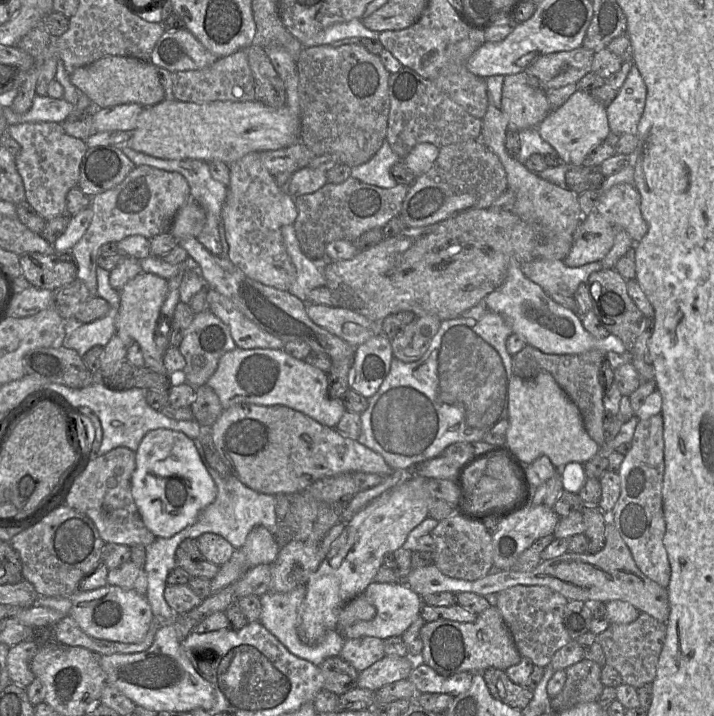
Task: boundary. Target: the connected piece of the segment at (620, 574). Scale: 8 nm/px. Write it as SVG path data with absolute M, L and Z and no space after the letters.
M608 515L606 524L605 546L594 555L566 552L559 557L542 560L531 571L497 570L474 581L449 577L443 574L433 563L426 567L412 569L404 581L421 597L437 592L452 592L454 594L473 592L486 596L488 594L498 594L516 585L547 586L569 601L578 600L586 602L596 600L603 603L613 600L625 601L636 607L640 612L649 614L660 622L667 623L670 615L667 589L652 581L641 572L627 544L622 539L613 521L609 519L610 515Z

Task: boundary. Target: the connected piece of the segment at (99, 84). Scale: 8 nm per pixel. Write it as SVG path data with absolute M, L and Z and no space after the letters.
M102 57L75 69L70 75L70 81L101 109L127 103L152 106L163 101L165 96L157 74L157 67L148 60L133 57Z

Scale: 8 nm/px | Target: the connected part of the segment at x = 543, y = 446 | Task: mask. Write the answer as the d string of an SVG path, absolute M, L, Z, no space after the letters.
M540 372L530 379L512 375L508 387L508 429L506 444L526 465L531 464L540 456L547 456L554 467L561 471L572 462L585 464L598 454L600 446L586 432L581 412L569 396L556 383L548 372Z

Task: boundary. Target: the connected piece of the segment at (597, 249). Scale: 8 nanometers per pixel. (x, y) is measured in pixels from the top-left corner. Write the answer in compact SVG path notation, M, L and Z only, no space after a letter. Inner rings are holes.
M595 211L584 216L574 233L570 252L563 262L571 268L601 262L614 243L614 227Z

